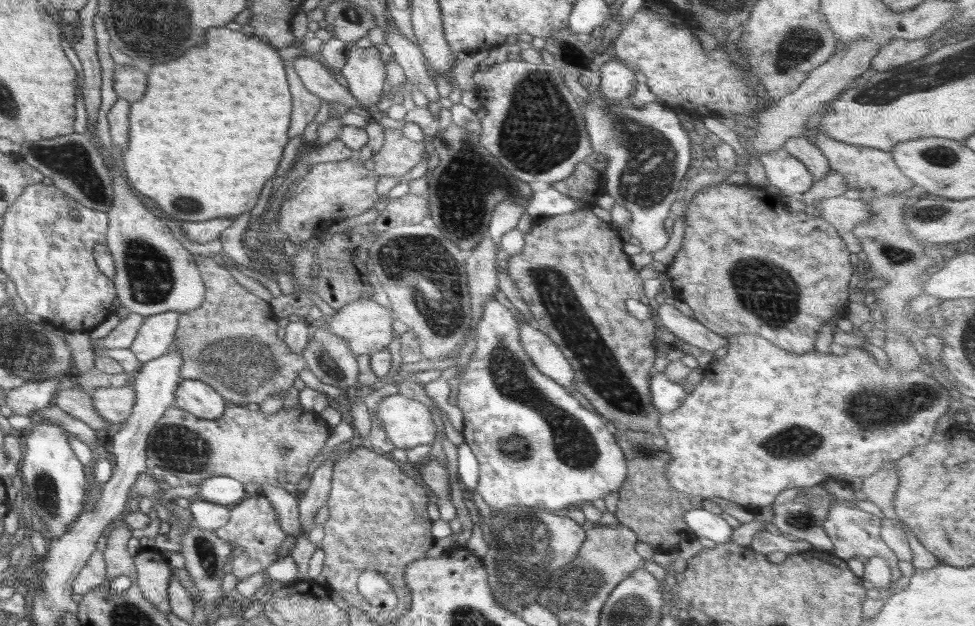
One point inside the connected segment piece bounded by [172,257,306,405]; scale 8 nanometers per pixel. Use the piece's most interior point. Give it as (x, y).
(232, 342)

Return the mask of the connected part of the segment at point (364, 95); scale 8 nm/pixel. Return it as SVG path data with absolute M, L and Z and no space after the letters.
M351 44L346 50L346 65L341 74L361 108L369 111L374 111L376 104L384 97L385 56L385 50L377 46L360 48Z

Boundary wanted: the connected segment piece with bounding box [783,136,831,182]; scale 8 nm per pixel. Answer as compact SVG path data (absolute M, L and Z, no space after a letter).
M806 136L789 138L783 147L786 149L786 152L795 156L806 166L814 182L822 180L831 170L828 159Z

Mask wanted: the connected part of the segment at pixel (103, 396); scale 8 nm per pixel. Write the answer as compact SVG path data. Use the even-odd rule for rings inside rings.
M98 387L91 391L96 412L103 416L112 427L123 426L135 408L135 387Z

